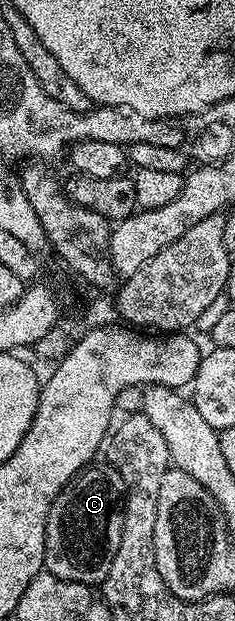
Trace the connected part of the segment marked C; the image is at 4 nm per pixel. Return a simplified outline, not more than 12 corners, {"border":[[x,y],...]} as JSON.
{"border":[[90,464],[55,496],[45,564],[100,584],[127,517],[123,476]]}

